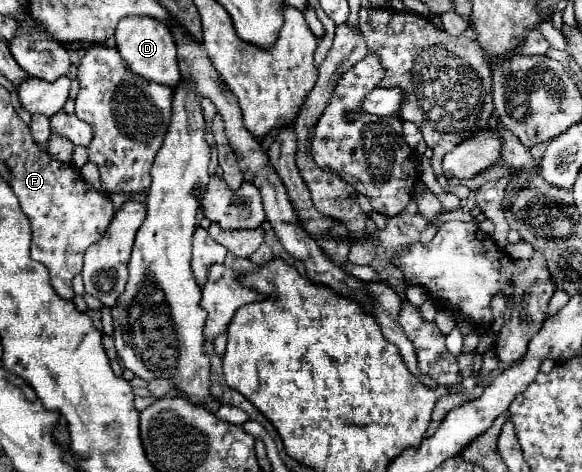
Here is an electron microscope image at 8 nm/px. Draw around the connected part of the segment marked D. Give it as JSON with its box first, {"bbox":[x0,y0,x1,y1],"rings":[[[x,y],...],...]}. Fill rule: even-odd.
{"bbox":[115,17,181,87],"rings":[[[131,17],[131,19],[121,19],[115,31],[115,41],[117,41],[117,51],[129,65],[129,69],[137,75],[141,75],[147,81],[155,81],[161,85],[175,87],[181,79],[179,67],[177,67],[177,47],[175,39],[171,39],[171,29],[151,17]]]}

